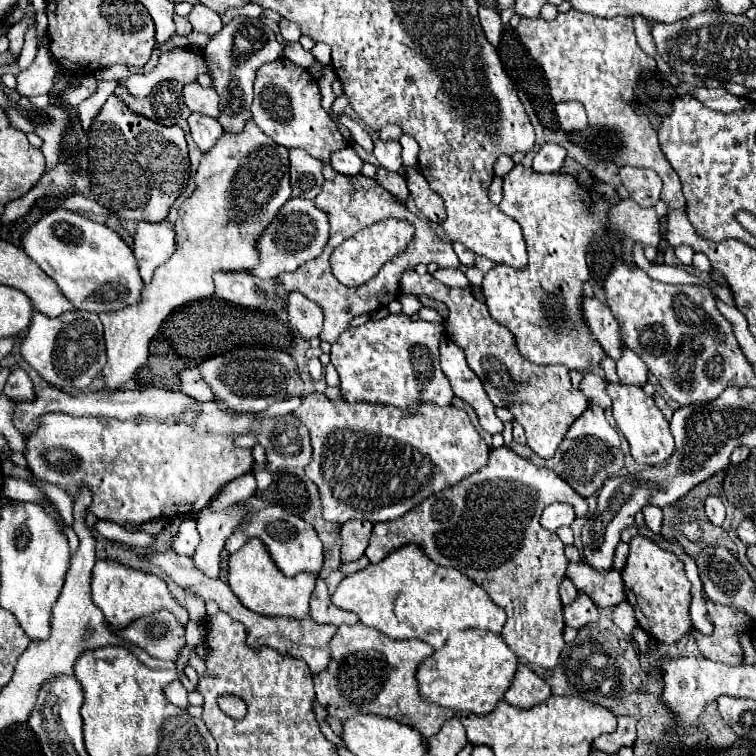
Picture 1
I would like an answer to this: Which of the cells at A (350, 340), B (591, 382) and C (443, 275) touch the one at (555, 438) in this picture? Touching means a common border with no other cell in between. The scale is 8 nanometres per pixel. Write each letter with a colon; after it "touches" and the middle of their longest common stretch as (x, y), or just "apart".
A: touches (444, 329)
B: touches (583, 394)
C: touches (448, 285)

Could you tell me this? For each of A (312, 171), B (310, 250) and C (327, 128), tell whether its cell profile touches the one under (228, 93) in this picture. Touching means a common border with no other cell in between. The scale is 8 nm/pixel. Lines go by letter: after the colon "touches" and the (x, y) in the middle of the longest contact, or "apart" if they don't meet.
A: apart
B: apart
C: touches (254, 81)

